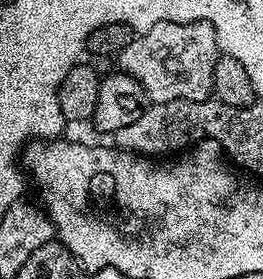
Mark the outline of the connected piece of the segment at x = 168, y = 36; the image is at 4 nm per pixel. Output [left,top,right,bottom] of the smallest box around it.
[116,22,219,103]

